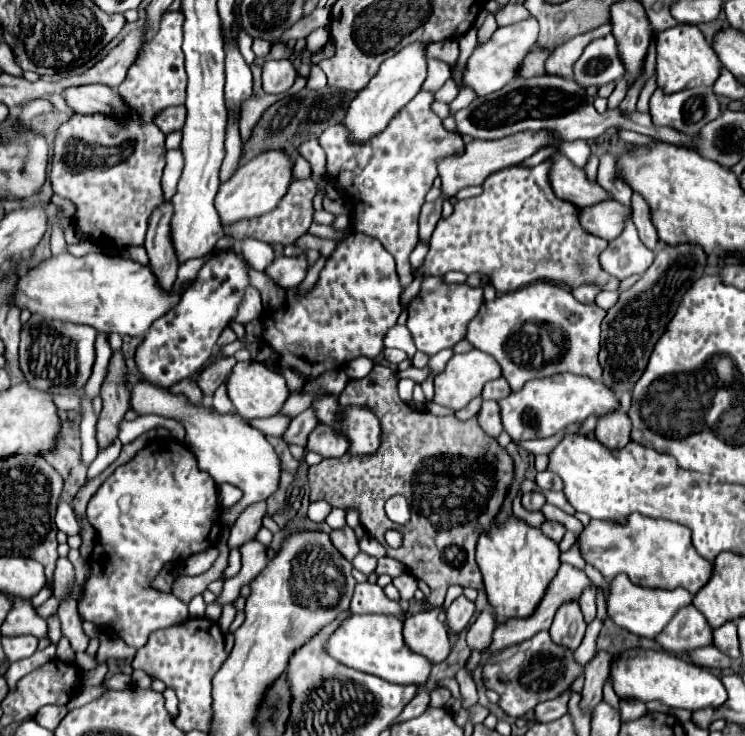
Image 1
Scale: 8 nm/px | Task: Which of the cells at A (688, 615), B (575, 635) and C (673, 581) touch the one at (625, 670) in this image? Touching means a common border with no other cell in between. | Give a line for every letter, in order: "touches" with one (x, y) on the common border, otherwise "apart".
A: touches (671, 652)
B: apart
C: apart

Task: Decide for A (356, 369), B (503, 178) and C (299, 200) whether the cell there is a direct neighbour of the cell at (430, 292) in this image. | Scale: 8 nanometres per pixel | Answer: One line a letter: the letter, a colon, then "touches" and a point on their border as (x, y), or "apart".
A: apart
B: touches (434, 275)
C: apart

